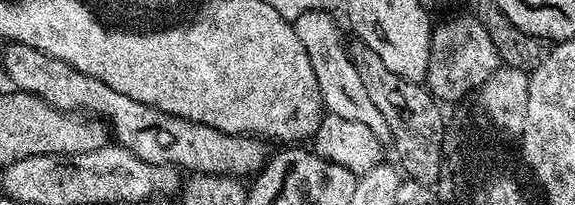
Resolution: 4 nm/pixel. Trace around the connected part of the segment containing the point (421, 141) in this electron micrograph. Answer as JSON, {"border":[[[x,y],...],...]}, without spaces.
{"border":[[[351,40],[348,52],[351,63],[360,74],[364,82],[364,91],[368,91],[368,99],[376,103],[376,108],[390,128],[392,146],[398,152],[397,160],[404,170],[405,176],[411,181],[418,181],[423,185],[426,181],[434,178],[437,173],[438,145],[441,140],[441,122],[438,118],[438,111],[431,104],[426,94],[421,90],[406,85],[404,78],[396,75],[388,67],[384,67],[384,59],[372,51],[360,40]]]}

